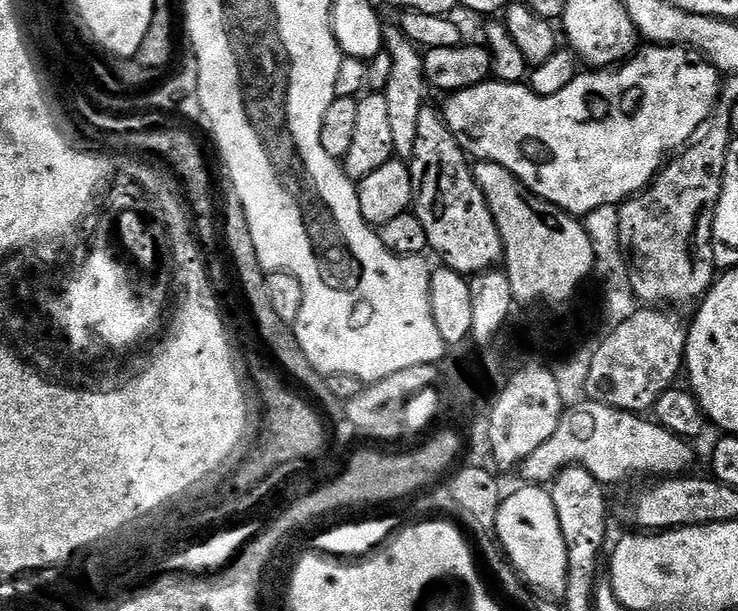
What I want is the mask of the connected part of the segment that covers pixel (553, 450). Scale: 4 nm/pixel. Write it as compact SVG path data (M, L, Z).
M587 398L581 401L565 411L558 430L554 430L554 434L550 434L550 438L546 438L546 442L542 442L542 446L520 465L519 475L524 475L529 485L551 485L563 468L573 466L590 470L590 474L605 486L620 484L631 476L671 478L691 469L688 467L696 460L696 452L692 449L695 447L681 436L670 434L670 430L656 423L655 419Z

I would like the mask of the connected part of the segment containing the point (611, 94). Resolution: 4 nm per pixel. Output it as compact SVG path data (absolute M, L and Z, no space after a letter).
M666 44L644 47L619 66L613 66L607 70L581 71L564 89L553 96L539 96L523 83L505 84L503 82L485 82L461 92L453 92L445 99L448 101L442 104L444 121L456 135L460 149L473 161L500 164L506 170L510 170L510 174L520 179L535 196L558 206L563 212L568 212L577 218L584 218L587 212L596 212L599 208L606 207L607 204L619 206L625 200L635 196L637 192L644 191L656 179L669 157L681 151L707 125L720 99L722 87L722 76L718 69L709 64L707 59L697 58L687 47Z

